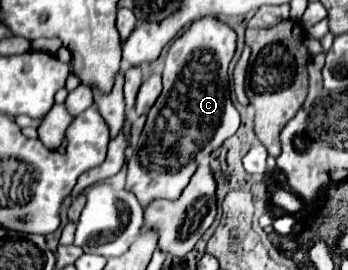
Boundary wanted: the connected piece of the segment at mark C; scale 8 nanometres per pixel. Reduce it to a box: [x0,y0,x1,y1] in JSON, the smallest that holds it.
[127,17,239,207]

